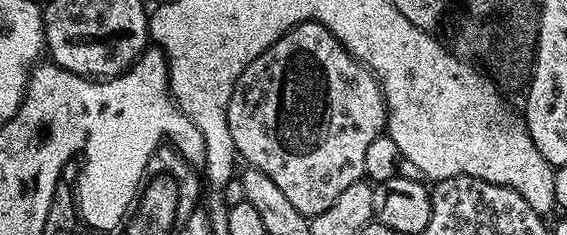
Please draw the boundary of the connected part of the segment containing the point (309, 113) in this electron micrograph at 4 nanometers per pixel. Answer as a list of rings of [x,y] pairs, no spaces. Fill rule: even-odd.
[[[307,20],[246,66],[230,98],[228,121],[239,159],[262,170],[303,216],[311,218],[328,209],[346,186],[362,179],[366,149],[385,131],[388,109],[375,75],[355,60],[326,26]]]

